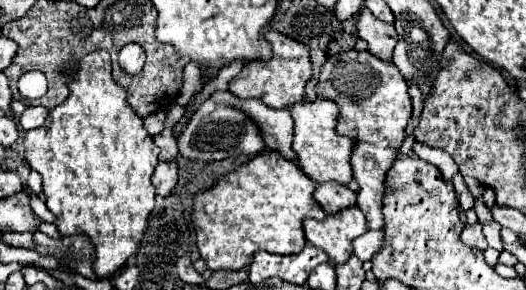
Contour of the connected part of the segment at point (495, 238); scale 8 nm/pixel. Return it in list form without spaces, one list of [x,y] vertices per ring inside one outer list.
[[[489,222],[489,224],[483,224],[483,234],[489,242],[491,248],[503,252],[503,240],[501,240],[501,226],[497,222]]]

